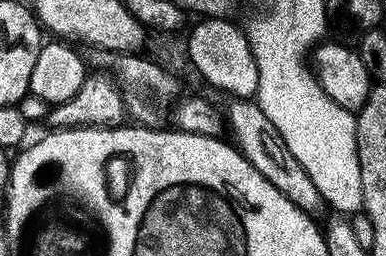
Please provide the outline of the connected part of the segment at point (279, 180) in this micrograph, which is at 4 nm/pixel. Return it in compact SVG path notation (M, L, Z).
M231 99L228 104L227 111L225 110L225 127L228 132L231 130L230 142L239 148L249 165L253 165L253 169L257 169L257 173L261 173L261 177L265 177L265 181L273 185L273 189L281 189L281 193L285 193L285 197L289 197L289 201L293 201L293 205L303 211L315 213L318 207L322 208L324 201L317 185L313 185L313 177L309 177L309 173L301 169L301 161L297 161L293 153L289 153L281 133L277 133L277 125L273 125L273 121L265 117L258 102Z

